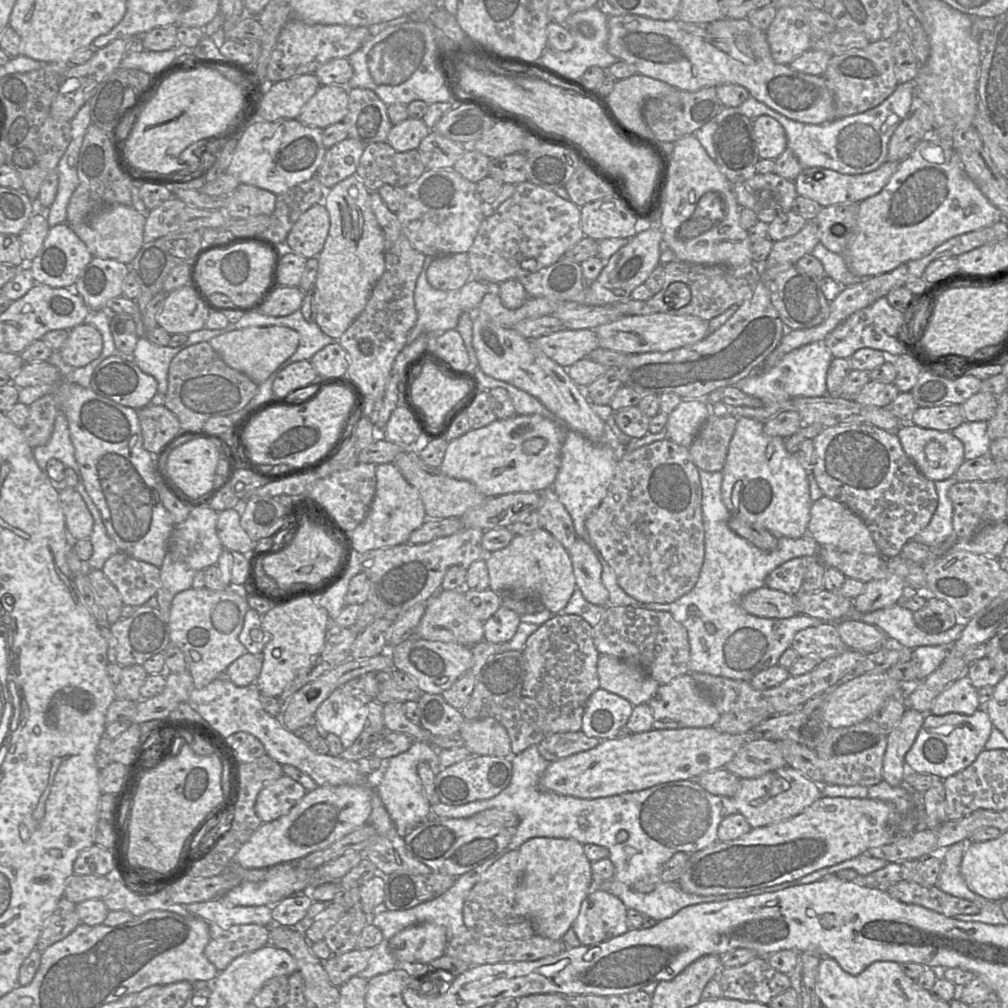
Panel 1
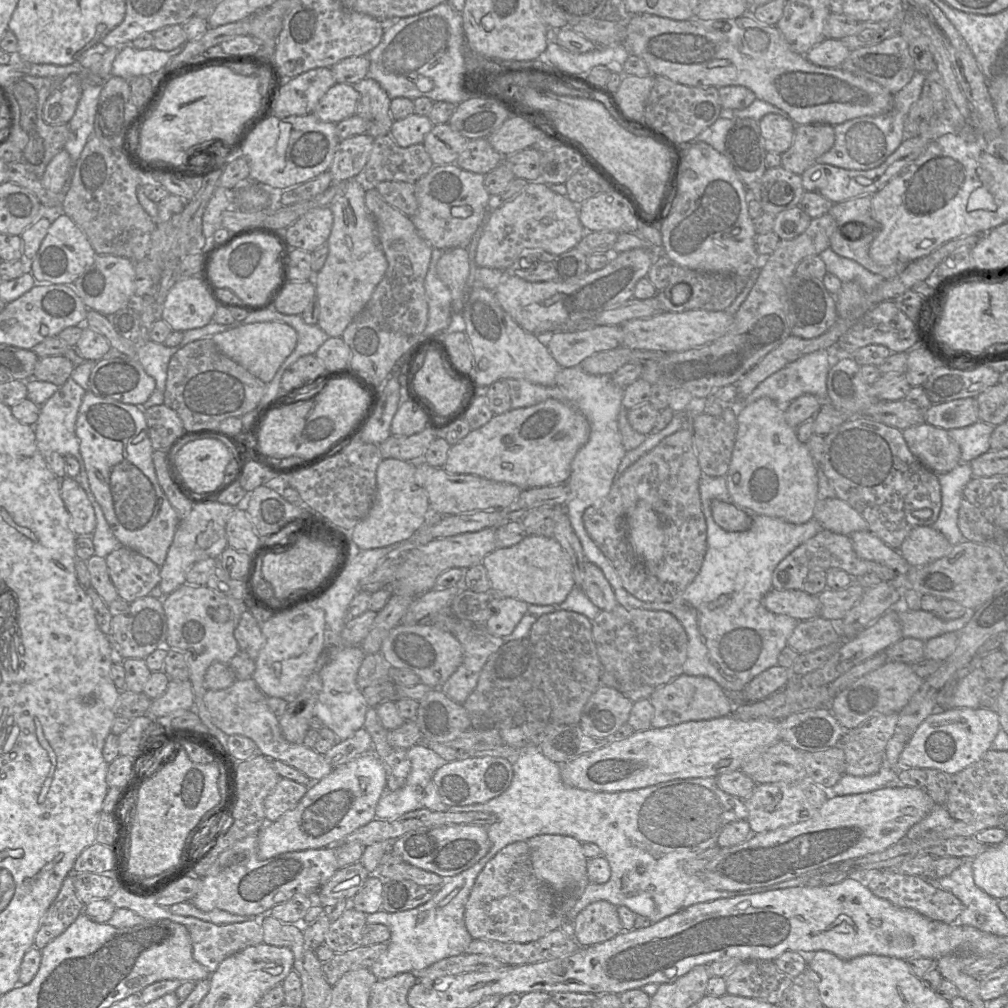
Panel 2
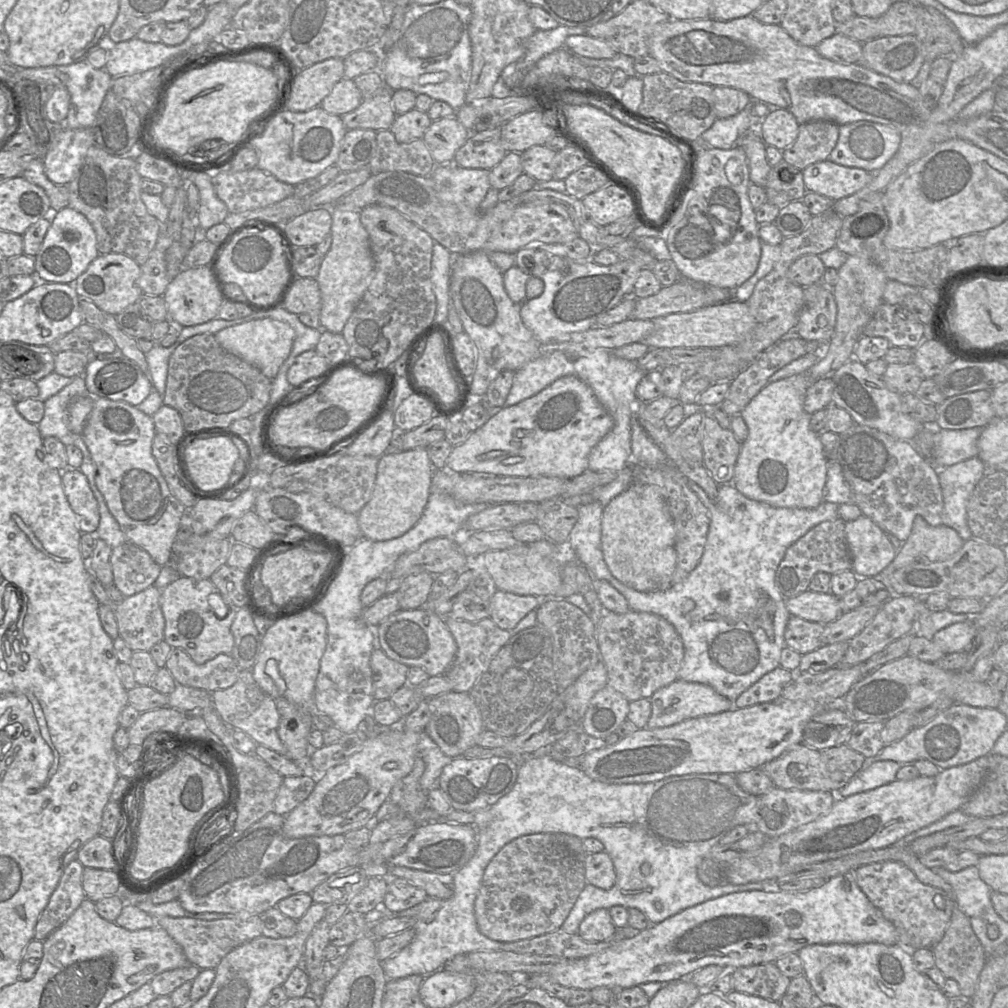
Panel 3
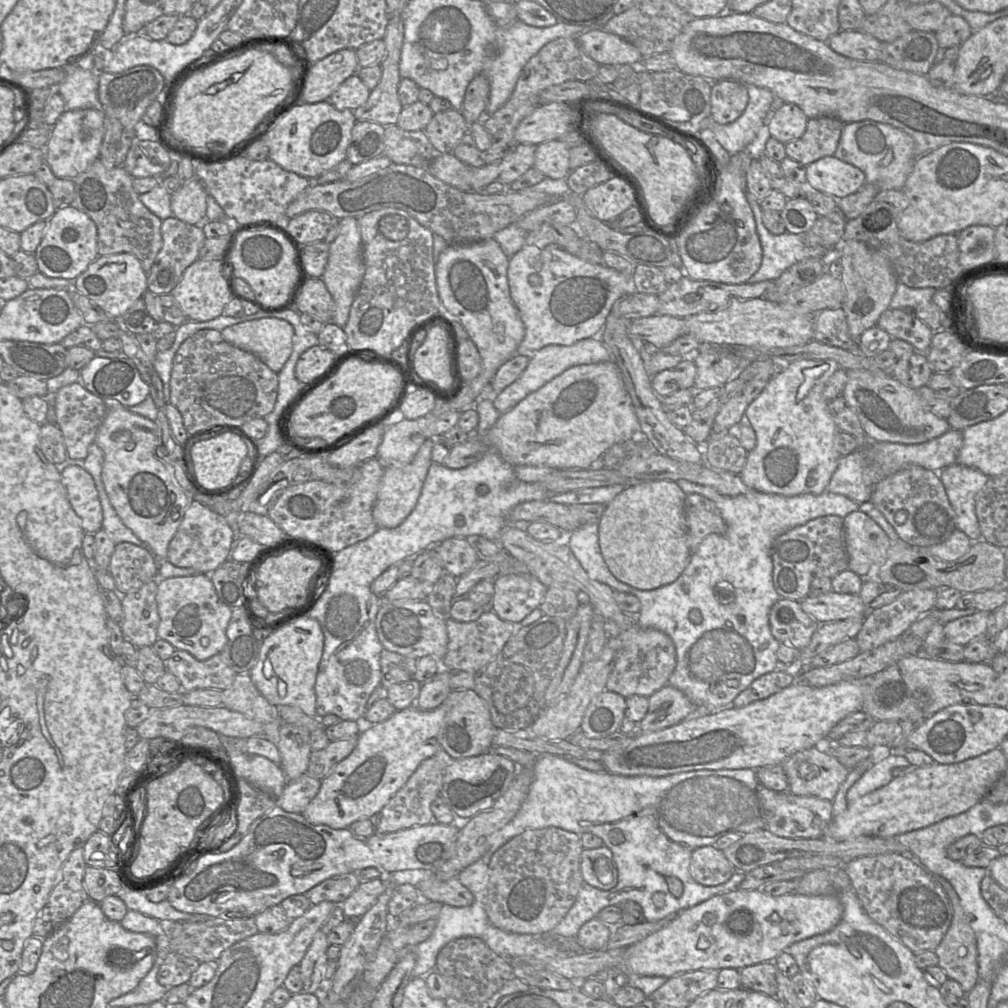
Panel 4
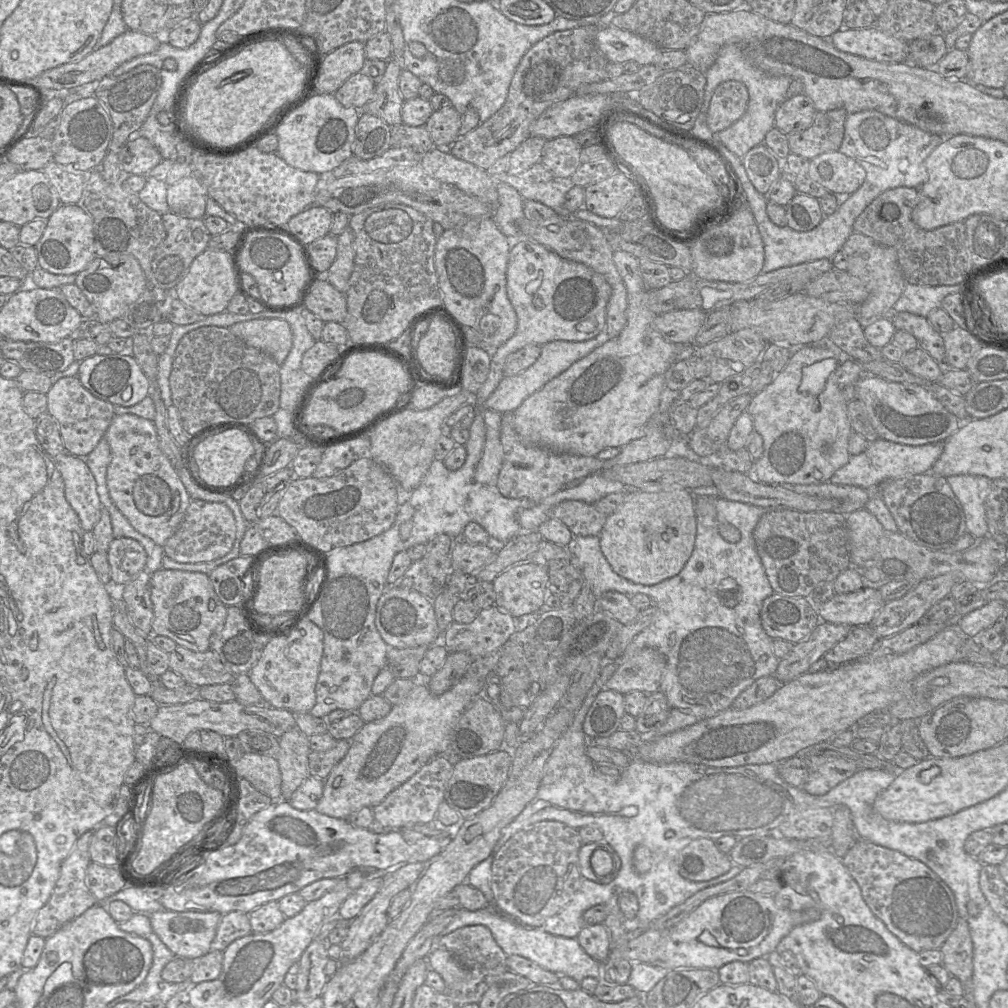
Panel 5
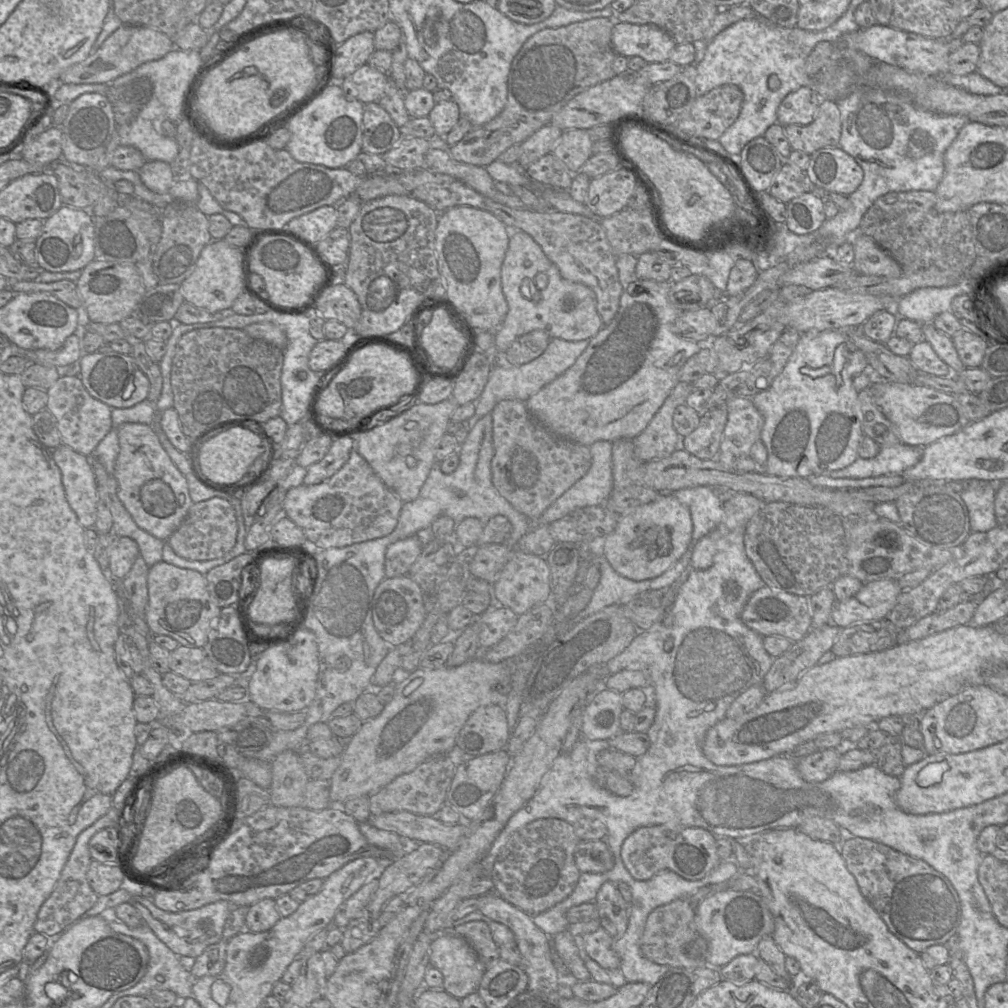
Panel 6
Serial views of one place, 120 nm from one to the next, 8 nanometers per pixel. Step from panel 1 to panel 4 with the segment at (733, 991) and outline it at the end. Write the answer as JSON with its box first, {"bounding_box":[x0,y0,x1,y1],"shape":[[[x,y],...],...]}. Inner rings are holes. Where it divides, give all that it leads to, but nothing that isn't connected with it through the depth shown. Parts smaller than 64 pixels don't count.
{"bounding_box":[739,962,778,996],"shape":[[[762,962],[739,970],[741,988],[776,996],[778,969],[774,962]]]}

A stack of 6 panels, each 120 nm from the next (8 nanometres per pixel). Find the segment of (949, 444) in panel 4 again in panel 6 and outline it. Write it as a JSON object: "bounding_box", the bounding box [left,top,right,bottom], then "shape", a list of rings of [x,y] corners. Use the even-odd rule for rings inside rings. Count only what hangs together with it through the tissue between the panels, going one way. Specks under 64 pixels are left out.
{"bounding_box":[825,443,923,479],"shape":[[[903,443],[883,445],[879,453],[870,459],[858,457],[851,465],[825,474],[831,478],[863,479],[882,475],[901,475],[922,458],[923,446]]]}

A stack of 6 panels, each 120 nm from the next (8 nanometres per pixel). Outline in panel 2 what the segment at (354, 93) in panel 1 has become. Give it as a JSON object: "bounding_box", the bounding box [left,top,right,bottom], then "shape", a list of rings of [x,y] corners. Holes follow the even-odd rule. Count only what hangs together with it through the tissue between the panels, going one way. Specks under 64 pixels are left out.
{"bounding_box":[353,77,393,138],"shape":[[[365,77],[353,84],[359,94],[355,114],[367,122],[365,134],[373,138],[387,135],[393,123],[390,115],[390,97],[374,79]]]}

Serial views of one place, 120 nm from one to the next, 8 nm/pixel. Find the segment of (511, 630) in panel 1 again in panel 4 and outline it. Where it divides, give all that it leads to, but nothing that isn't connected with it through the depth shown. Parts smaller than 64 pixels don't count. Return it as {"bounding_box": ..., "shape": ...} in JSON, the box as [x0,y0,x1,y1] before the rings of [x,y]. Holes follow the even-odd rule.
{"bounding_box":[491,572,547,623],"shape":[[[528,572],[498,575],[494,579],[491,609],[503,620],[520,623],[544,599],[547,587]]]}

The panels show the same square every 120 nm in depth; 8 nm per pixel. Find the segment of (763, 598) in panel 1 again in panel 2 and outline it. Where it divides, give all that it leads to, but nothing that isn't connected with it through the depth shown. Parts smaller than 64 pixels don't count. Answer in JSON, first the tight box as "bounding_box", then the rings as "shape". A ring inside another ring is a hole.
{"bounding_box":[763,589,820,621],"shape":[[[771,589],[763,599],[767,610],[783,614],[800,621],[820,617],[820,601],[817,595],[810,595],[804,590],[780,591]]]}

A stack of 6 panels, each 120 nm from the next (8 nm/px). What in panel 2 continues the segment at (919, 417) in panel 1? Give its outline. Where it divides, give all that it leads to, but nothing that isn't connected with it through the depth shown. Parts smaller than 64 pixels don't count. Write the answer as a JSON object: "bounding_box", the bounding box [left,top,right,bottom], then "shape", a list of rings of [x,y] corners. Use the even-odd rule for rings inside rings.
{"bounding_box":[924,398,979,430],"shape":[[[961,398],[932,404],[925,410],[924,421],[945,430],[963,428],[979,421],[976,398]]]}

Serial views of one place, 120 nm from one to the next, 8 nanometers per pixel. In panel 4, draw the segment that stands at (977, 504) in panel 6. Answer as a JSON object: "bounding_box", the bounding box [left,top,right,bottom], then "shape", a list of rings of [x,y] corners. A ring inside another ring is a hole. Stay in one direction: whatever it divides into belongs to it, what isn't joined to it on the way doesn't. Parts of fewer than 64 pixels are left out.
{"bounding_box":[939,462,989,542],"shape":[[[958,462],[939,471],[939,477],[956,514],[956,528],[967,534],[972,542],[982,539],[975,502],[989,477],[977,468]]]}

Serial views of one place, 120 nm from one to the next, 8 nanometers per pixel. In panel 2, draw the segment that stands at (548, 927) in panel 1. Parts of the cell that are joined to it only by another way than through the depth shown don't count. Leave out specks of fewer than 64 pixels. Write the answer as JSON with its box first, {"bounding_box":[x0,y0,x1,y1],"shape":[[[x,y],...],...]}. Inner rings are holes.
{"bounding_box":[528,834,590,900],"shape":[[[544,834],[528,841],[530,858],[536,877],[555,891],[575,891],[577,900],[590,883],[587,873],[588,858],[580,841],[571,836]]]}

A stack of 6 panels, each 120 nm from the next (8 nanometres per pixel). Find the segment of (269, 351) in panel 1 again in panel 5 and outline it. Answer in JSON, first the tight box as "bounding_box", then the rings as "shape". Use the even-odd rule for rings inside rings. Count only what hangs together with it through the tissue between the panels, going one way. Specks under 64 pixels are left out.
{"bounding_box":[229,318,293,366],"shape":[[[260,318],[238,322],[229,330],[248,346],[271,355],[280,366],[292,347],[293,334],[283,319]]]}

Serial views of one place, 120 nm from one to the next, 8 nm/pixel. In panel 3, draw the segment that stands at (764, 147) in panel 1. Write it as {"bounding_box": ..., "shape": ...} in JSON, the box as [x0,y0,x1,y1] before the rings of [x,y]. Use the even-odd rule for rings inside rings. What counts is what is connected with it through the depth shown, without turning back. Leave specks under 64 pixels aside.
{"bounding_box":[758,109,800,151],"shape":[[[776,109],[758,122],[758,132],[764,143],[783,151],[797,139],[800,124],[786,109]]]}

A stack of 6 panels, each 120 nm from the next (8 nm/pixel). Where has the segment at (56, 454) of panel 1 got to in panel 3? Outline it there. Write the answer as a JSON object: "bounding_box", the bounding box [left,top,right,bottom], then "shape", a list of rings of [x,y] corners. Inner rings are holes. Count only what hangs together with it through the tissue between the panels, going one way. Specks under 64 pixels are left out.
{"bounding_box":[37,376,90,450],"shape":[[[76,376],[58,393],[49,397],[44,403],[44,415],[37,424],[40,435],[55,437],[65,446],[74,445],[80,450],[86,450],[83,436],[69,429],[68,406],[72,399],[90,395],[83,376]]]}

